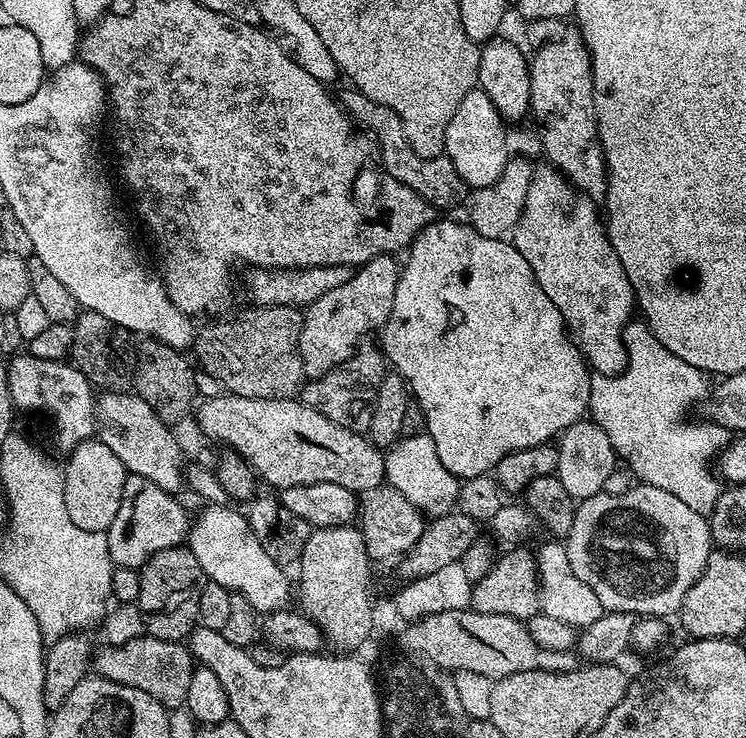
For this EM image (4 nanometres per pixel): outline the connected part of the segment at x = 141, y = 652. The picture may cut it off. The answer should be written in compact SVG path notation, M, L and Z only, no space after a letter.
M147 634L139 636L134 642L126 642L117 648L104 646L94 656L94 672L97 676L105 676L110 682L118 682L122 686L134 686L138 690L146 690L150 698L158 698L169 710L183 709L188 703L190 694L190 678L194 667L194 657L183 643L174 640L159 640Z

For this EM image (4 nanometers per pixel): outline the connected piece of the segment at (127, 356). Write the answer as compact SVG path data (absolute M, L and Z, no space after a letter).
M81 311L72 325L71 363L97 389L104 392L128 392L133 387L132 375L136 369L136 349L133 333L110 322L103 314Z

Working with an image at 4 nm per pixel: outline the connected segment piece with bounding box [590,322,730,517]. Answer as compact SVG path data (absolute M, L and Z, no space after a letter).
M630 322L624 327L624 339L628 349L628 367L617 376L593 375L591 419L603 428L617 457L628 463L624 463L627 471L639 483L658 486L658 490L674 494L674 498L686 502L690 510L707 517L714 510L722 491L722 480L714 471L714 461L728 444L730 432L720 424L684 420L684 415L692 400L699 398L700 392L709 391L709 377L690 366L690 362L682 362L678 354L670 354L670 350L666 350L666 346L652 336L648 325L643 322Z

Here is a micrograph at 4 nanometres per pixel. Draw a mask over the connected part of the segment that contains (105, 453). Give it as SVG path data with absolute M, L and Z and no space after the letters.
M100 438L83 440L72 448L66 460L68 462L62 470L65 482L64 499L66 510L69 511L74 526L88 530L90 533L107 531L114 522L122 502L122 491L128 475L125 464Z

